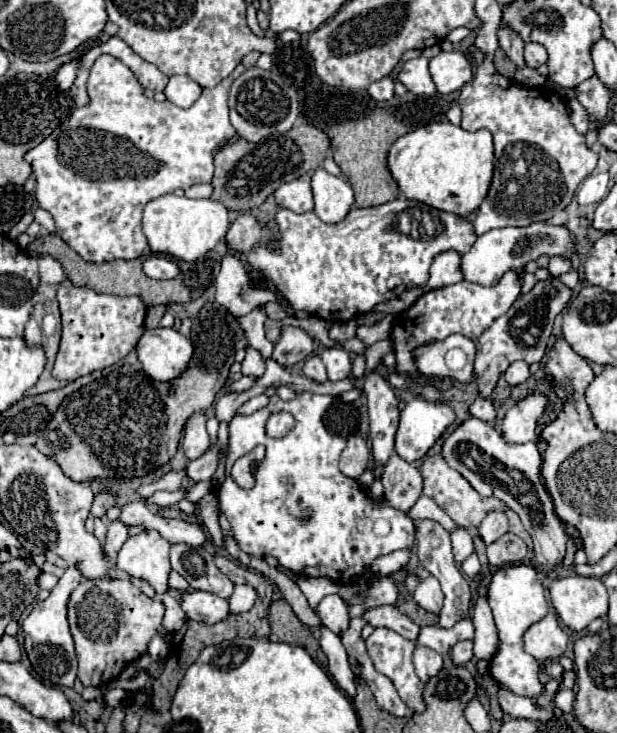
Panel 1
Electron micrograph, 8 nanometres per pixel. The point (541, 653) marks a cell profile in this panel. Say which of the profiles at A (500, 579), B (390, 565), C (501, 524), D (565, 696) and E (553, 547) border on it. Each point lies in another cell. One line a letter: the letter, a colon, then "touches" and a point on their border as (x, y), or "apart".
A: touches (523, 639)
B: apart
C: apart
D: apart
E: apart

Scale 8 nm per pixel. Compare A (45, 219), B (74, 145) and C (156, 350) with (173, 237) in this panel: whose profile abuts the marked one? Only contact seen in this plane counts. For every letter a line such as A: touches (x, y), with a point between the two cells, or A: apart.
A: apart
B: touches (141, 218)
C: apart

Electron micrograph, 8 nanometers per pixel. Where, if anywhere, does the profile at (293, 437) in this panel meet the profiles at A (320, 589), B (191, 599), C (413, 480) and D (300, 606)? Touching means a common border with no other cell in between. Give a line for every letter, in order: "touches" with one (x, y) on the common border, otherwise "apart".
A: touches (320, 576)
B: apart
C: touches (393, 507)
D: touches (245, 551)

